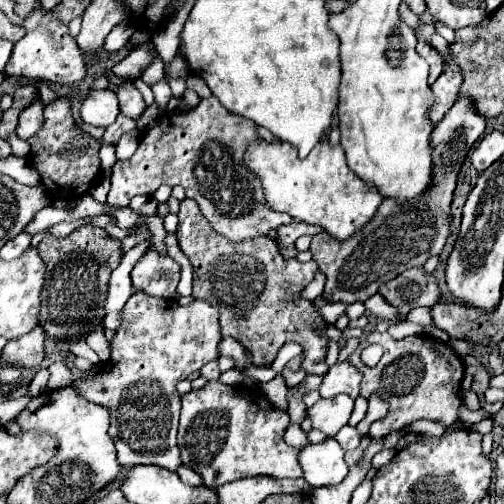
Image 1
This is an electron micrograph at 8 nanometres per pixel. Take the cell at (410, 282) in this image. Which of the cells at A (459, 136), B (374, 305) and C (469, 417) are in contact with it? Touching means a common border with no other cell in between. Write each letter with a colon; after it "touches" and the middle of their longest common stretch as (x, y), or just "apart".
A: touches (397, 275)
B: touches (391, 304)
C: apart

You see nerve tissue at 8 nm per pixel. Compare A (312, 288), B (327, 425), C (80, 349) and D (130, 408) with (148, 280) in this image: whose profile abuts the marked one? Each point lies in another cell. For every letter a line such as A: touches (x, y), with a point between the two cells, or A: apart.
A: apart
B: apart
C: apart
D: touches (153, 295)

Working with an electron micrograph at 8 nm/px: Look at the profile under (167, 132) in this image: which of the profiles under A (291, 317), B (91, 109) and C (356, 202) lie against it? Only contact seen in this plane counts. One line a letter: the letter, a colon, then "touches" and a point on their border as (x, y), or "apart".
A: touches (216, 230)
B: apart
C: touches (261, 185)

